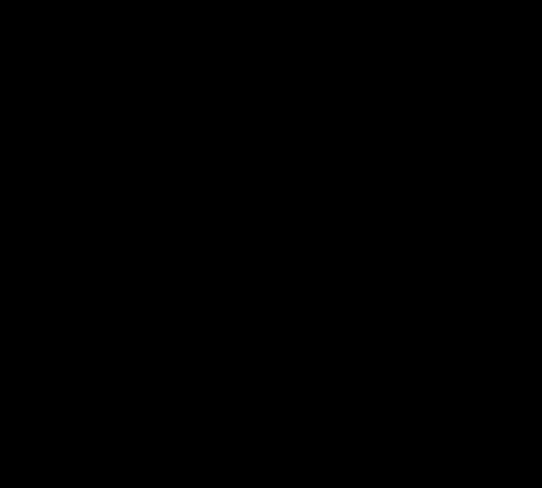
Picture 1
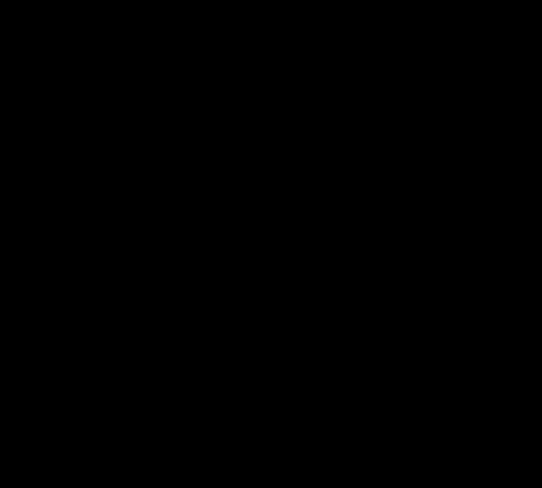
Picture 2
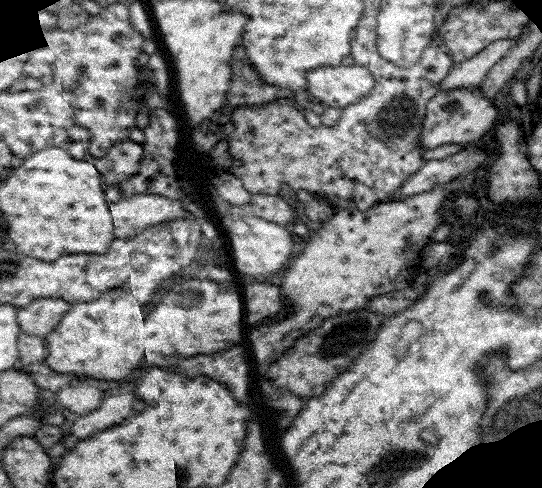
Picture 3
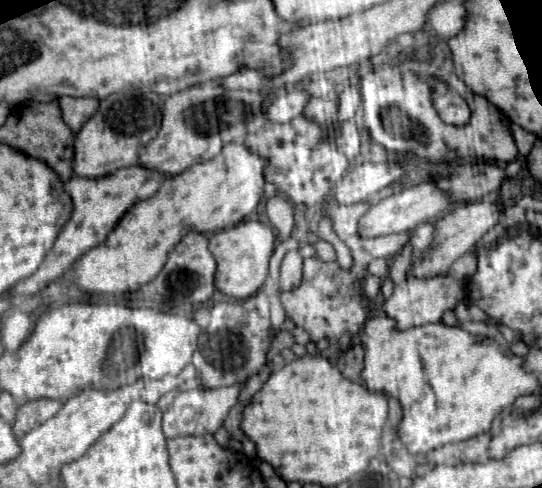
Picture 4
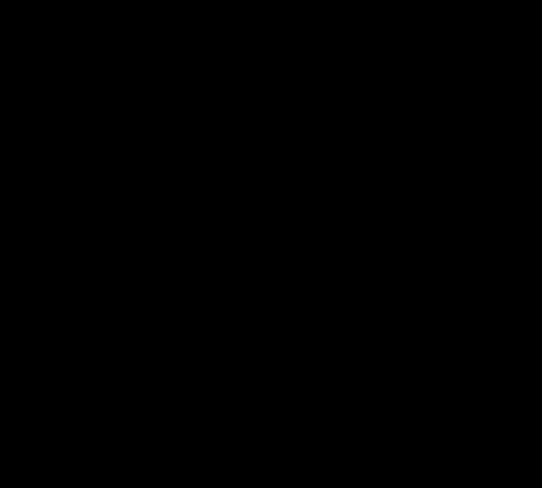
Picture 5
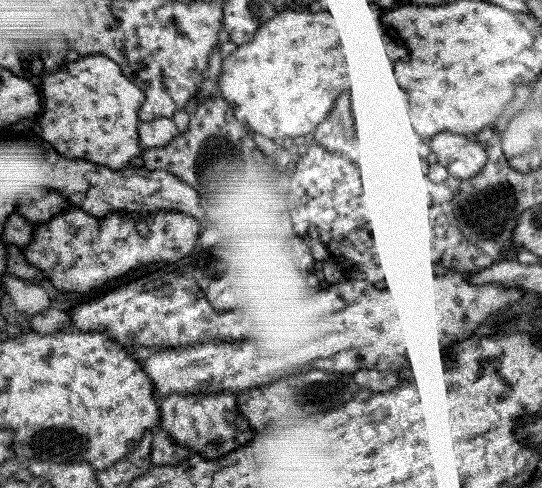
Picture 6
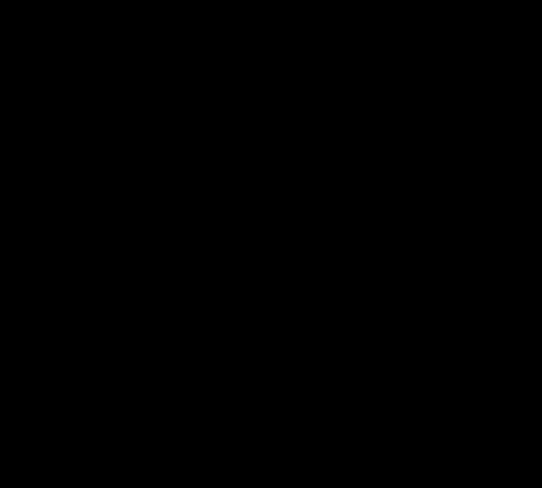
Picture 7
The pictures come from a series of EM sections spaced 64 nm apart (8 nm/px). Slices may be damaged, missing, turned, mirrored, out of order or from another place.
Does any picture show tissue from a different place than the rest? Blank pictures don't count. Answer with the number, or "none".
none

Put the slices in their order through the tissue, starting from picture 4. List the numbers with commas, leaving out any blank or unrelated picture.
4, 3, 6

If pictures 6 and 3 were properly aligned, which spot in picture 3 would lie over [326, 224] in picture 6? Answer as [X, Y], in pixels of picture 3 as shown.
[292, 170]

